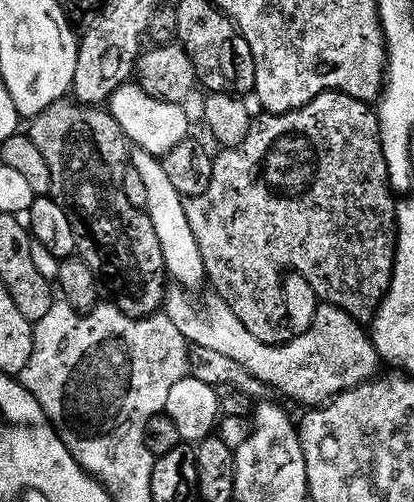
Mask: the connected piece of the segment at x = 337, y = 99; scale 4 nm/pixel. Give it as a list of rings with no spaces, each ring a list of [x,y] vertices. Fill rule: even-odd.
[[[328,92],[317,96],[308,106],[302,106],[300,110],[292,110],[289,114],[277,114],[263,116],[263,119],[252,121],[251,131],[241,144],[236,147],[220,149],[214,155],[213,176],[209,188],[196,198],[186,199],[189,224],[193,228],[193,236],[197,236],[197,244],[201,248],[201,256],[204,257],[205,268],[210,285],[215,285],[214,293],[229,304],[229,308],[253,332],[253,336],[262,343],[270,346],[280,346],[290,342],[293,333],[290,320],[286,314],[286,304],[283,299],[283,271],[280,266],[287,266],[295,270],[301,270],[303,266],[313,266],[311,281],[320,298],[320,301],[332,306],[341,307],[347,314],[353,316],[361,324],[369,324],[374,321],[375,314],[383,302],[392,282],[392,273],[395,271],[396,244],[398,242],[398,207],[392,200],[393,191],[389,172],[385,164],[385,152],[381,148],[379,139],[379,115],[368,103],[357,100],[348,94]]]

